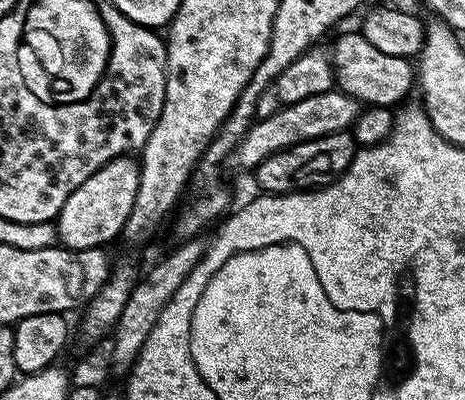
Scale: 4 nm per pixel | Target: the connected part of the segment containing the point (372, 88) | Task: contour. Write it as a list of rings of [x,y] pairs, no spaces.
[[[361,32],[341,35],[329,46],[329,57],[335,70],[335,86],[360,104],[395,108],[406,103],[407,93],[416,89],[417,70],[412,59],[389,56],[373,48],[373,44],[369,44]]]

